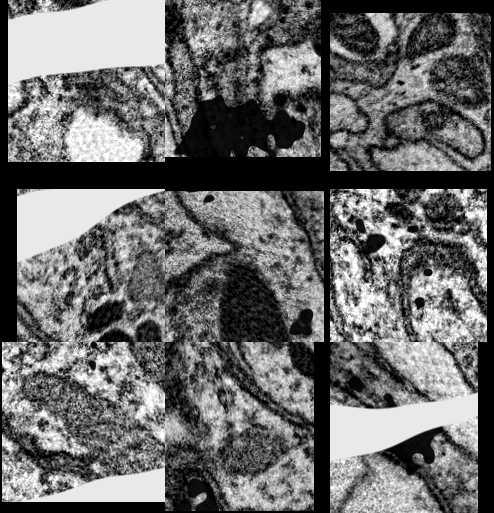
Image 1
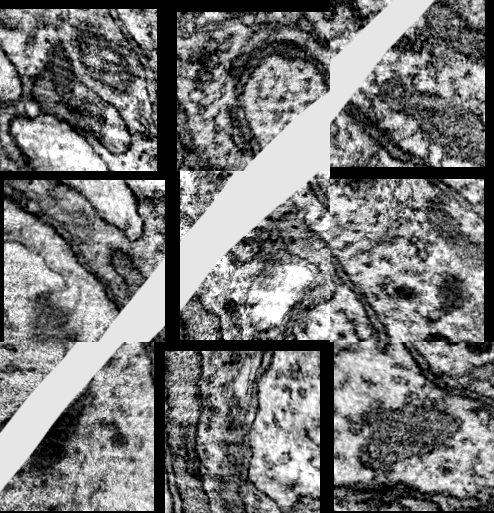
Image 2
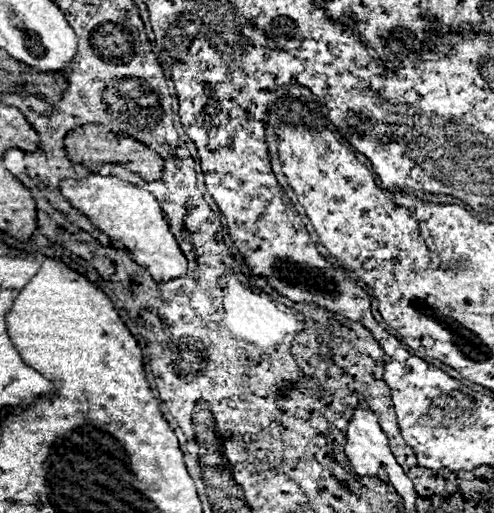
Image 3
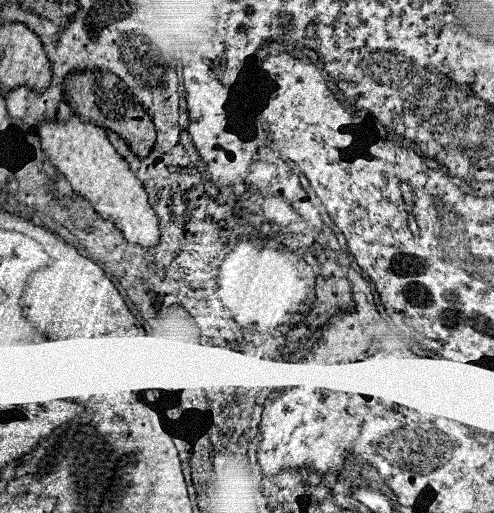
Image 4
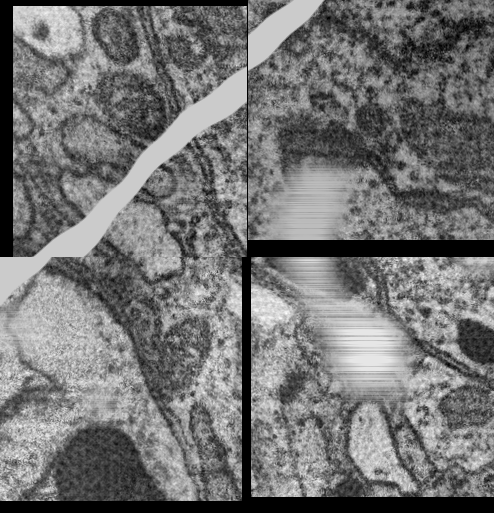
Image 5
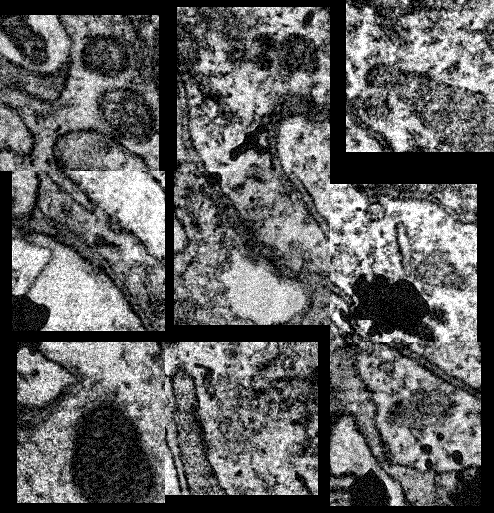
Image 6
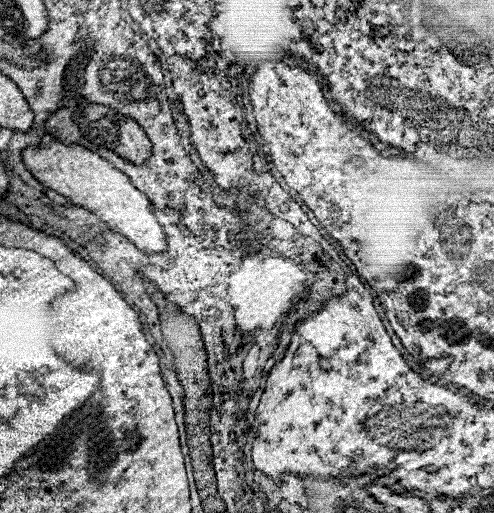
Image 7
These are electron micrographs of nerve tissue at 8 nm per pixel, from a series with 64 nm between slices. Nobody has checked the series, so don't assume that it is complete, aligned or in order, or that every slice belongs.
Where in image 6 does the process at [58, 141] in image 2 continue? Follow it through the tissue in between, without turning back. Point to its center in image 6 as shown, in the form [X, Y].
[111, 180]

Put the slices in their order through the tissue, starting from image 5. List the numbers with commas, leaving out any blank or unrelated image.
5, 3, 6, 1, 4, 7, 2

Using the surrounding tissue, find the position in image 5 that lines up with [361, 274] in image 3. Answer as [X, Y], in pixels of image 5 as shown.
[374, 268]

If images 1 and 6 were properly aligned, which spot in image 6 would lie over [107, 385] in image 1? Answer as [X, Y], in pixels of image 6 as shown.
[452, 64]

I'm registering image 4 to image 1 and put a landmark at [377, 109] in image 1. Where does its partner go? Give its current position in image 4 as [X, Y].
[59, 68]

